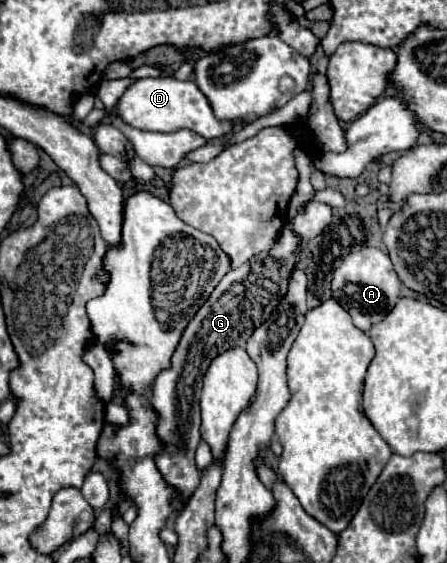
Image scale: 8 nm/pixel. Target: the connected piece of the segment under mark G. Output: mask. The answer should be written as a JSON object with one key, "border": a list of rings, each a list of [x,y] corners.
{"border":[[[311,202],[305,208],[305,212],[293,220],[293,226],[285,224],[283,232],[279,232],[275,246],[269,252],[261,252],[249,262],[245,262],[243,266],[229,270],[221,278],[219,286],[211,292],[207,302],[193,316],[193,320],[187,324],[181,336],[181,342],[171,358],[171,370],[165,370],[155,378],[151,404],[159,414],[157,434],[167,444],[167,448],[159,452],[155,462],[163,478],[171,486],[175,486],[185,496],[185,500],[199,486],[199,478],[201,478],[199,470],[195,468],[193,456],[195,456],[197,444],[201,442],[199,398],[203,388],[203,376],[209,364],[221,352],[227,352],[229,348],[245,346],[253,330],[271,316],[279,300],[285,296],[289,274],[293,266],[297,264],[297,258],[293,254],[295,248],[299,246],[301,240],[309,240],[317,236],[329,222],[331,222],[331,206],[325,202]]]}

